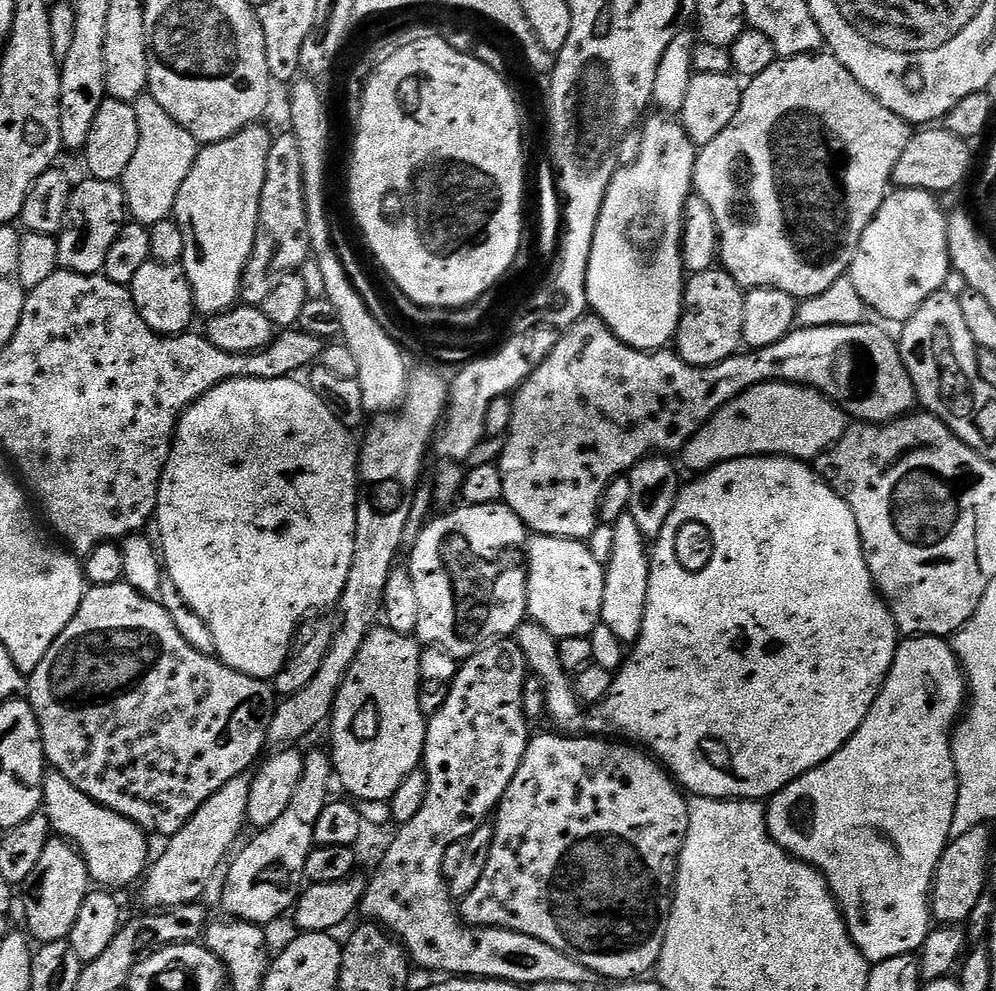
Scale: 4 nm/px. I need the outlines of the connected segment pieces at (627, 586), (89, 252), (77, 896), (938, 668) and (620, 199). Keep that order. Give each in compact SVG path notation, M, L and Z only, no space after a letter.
M624 513L613 523L610 537L613 540L611 556L605 564L602 614L600 621L613 631L621 643L632 645L641 634L642 618L645 616L646 593L649 590L649 553L634 518Z
M84 178L81 184L77 183L72 189L64 229L58 237L60 268L83 276L103 273L106 253L110 246L114 246L114 238L118 238L125 223L126 201L123 187L114 180Z
M49 839L46 850L42 850L42 858L38 858L38 866L34 866L34 874L30 874L28 881L22 885L24 916L28 919L27 931L31 939L40 944L68 940L74 930L74 922L78 922L78 910L82 910L82 902L88 897L89 891L90 877L84 857L67 839Z
M909 636L901 639L896 646L894 662L890 666L888 676L880 687L874 706L866 714L862 726L842 747L826 762L822 762L814 770L802 774L790 786L786 786L778 795L767 801L768 829L778 846L782 846L792 856L802 862L814 866L828 880L832 893L836 898L840 911L844 913L850 938L858 946L869 965L886 962L886 958L898 958L919 953L926 942L929 932L934 927L932 918L932 879L936 873L938 862L944 853L944 847L952 839L952 823L954 822L954 806L960 785L956 783L956 767L952 757L952 731L961 719L966 708L966 677L960 666L960 659L954 654L951 643L938 636Z
M664 114L655 115L649 115L643 121L642 131L640 132L642 146L640 147L638 158L634 158L634 162L617 167L615 174L612 176L610 186L606 190L606 198L602 202L602 210L598 214L598 226L594 230L594 242L590 250L590 262L588 263L588 273L586 274L586 294L588 295L589 309L599 316L602 322L606 322L606 326L618 339L626 342L632 348L641 348L644 352L667 349L675 341L676 331L680 325L680 315L684 313L684 294L686 291L686 265L682 255L684 222L688 207L688 197L693 195L694 192L692 179L694 178L694 166L698 155L697 145L692 143L692 139L686 134L683 124Z

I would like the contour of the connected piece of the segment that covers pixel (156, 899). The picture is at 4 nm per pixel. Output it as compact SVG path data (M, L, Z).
M247 775L236 776L226 782L226 786L218 790L218 794L211 796L196 811L194 818L190 818L190 822L182 831L165 843L168 845L165 846L164 853L157 860L155 857L142 882L144 889L141 890L140 896L148 907L145 909L167 910L194 904L201 899L200 895L215 878L220 863L222 868L230 853L237 847L236 839L239 838L240 831L246 828L251 785L252 781Z

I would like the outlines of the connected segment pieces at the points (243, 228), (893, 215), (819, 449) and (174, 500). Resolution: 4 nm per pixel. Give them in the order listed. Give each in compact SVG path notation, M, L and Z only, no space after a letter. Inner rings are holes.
M260 122L251 124L228 140L203 145L197 151L196 161L186 182L182 182L182 190L178 190L174 219L186 242L182 261L184 273L192 287L197 313L204 318L216 316L227 308L235 308L240 300L240 283L244 277L244 269L248 267L248 259L256 245L262 186L266 182L266 158L270 158L270 146L274 139L273 133L268 133L262 125Z
M895 189L885 197L878 214L871 220L858 250L851 260L848 279L862 298L865 307L874 310L880 317L903 324L915 314L926 298L943 289L945 280L952 271L949 262L947 213L942 212L933 193L920 189Z
M759 384L718 409L689 438L679 453L678 460L680 459L679 463L684 463L692 474L707 472L715 464L743 456L790 456L794 460L812 462L842 439L846 431L844 420L846 421L846 414L837 404L810 388L801 388L799 384Z
M242 378L227 380L214 390L210 390L196 404L192 404L180 415L176 424L176 436L172 439L170 458L164 467L158 490L158 502L154 517L154 528L160 531L158 547L162 553L167 579L178 586L178 594L186 598L190 610L210 626L214 634L216 656L223 664L247 676L257 676L259 680L274 678L288 661L292 637L302 621L315 608L339 605L340 595L346 586L346 577L354 562L354 538L356 537L356 497L358 495L358 440L353 429L342 426L334 414L314 394L314 390L300 378L283 380L263 380L262 378Z

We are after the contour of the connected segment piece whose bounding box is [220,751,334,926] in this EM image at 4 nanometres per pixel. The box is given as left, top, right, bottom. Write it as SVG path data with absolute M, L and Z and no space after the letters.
M309 751L304 758L302 782L298 782L298 790L294 790L290 806L286 806L278 822L269 828L259 829L255 833L256 837L244 849L241 847L227 865L228 877L224 880L224 893L220 900L231 919L269 926L279 916L287 912L289 915L295 909L296 901L306 884L306 858L316 844L314 826L318 822L318 814L322 814L330 802L328 787L331 784L334 784L331 755L327 751Z

